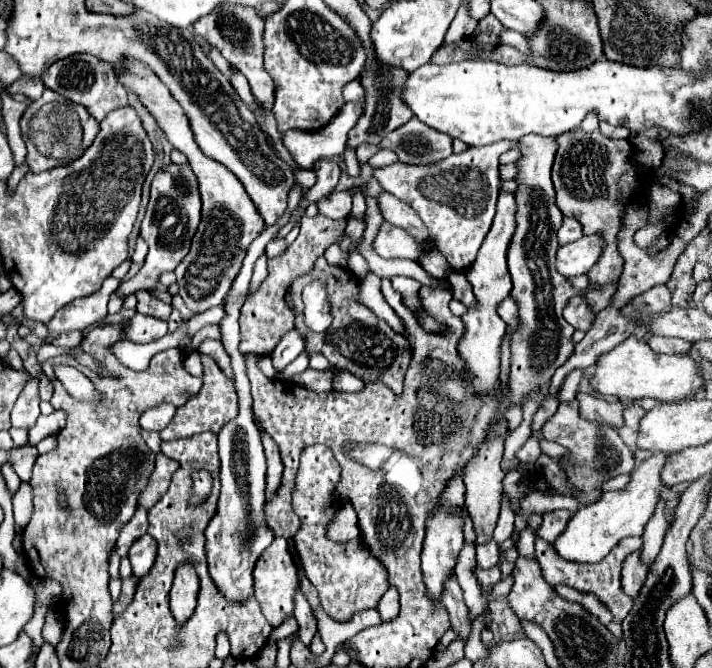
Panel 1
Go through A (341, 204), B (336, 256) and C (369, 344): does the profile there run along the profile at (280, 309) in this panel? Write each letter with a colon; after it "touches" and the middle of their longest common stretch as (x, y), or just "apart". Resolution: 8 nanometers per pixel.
A: touches (331, 218)
B: touches (329, 247)
C: touches (290, 285)

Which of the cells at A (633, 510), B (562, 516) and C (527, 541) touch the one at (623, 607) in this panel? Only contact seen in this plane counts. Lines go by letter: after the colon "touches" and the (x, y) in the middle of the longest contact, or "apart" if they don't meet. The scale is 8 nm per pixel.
A: touches (592, 562)
B: touches (541, 536)
C: touches (534, 540)

